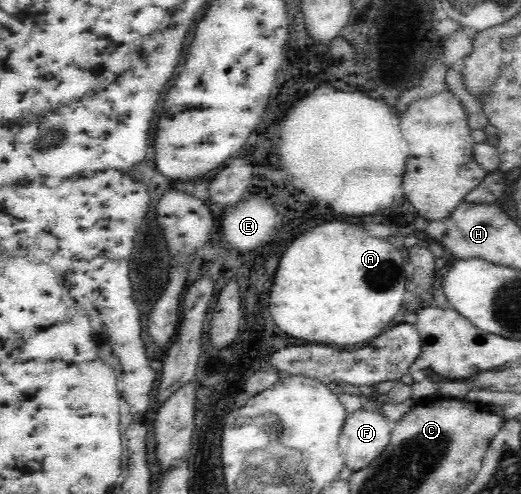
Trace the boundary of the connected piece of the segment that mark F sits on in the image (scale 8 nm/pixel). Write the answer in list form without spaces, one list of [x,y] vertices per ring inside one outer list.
[[[361,408],[348,414],[338,437],[345,465],[353,471],[368,466],[388,445],[392,423],[377,412]]]

